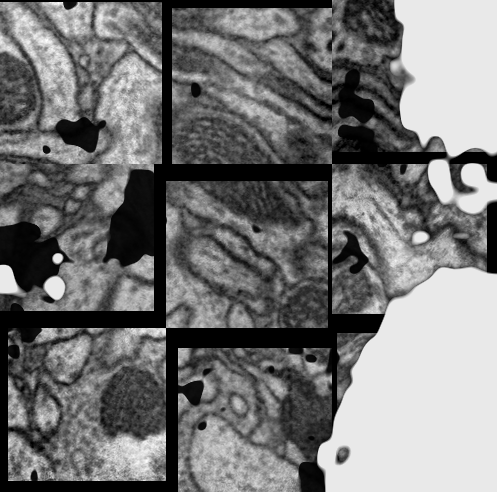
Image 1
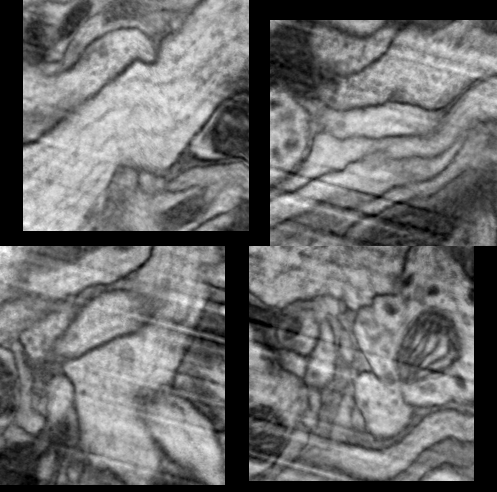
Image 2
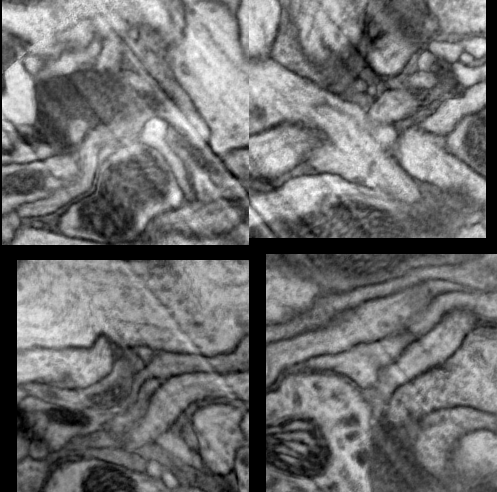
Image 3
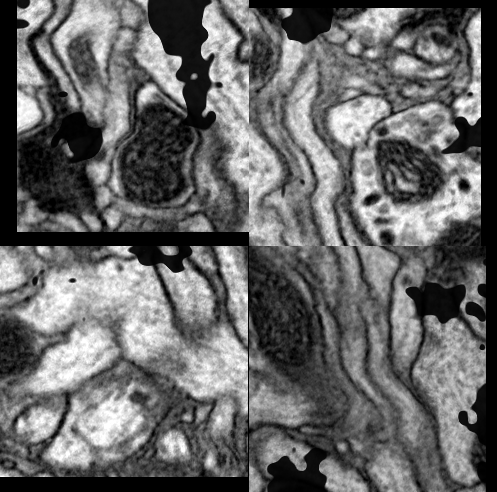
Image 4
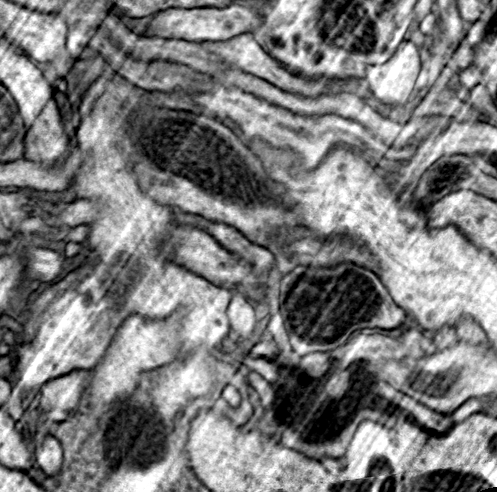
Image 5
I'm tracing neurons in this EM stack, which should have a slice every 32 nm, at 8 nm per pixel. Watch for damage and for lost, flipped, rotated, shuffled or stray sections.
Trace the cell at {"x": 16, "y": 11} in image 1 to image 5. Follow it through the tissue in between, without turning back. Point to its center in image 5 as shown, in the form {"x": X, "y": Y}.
{"x": 47, "y": 143}

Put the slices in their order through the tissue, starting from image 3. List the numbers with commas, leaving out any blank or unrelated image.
3, 2, 4, 5, 1

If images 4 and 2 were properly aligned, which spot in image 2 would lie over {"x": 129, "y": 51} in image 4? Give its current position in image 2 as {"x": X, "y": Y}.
{"x": 163, "y": 171}

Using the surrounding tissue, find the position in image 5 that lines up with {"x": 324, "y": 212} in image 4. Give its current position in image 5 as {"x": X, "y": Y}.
{"x": 302, "y": 105}

